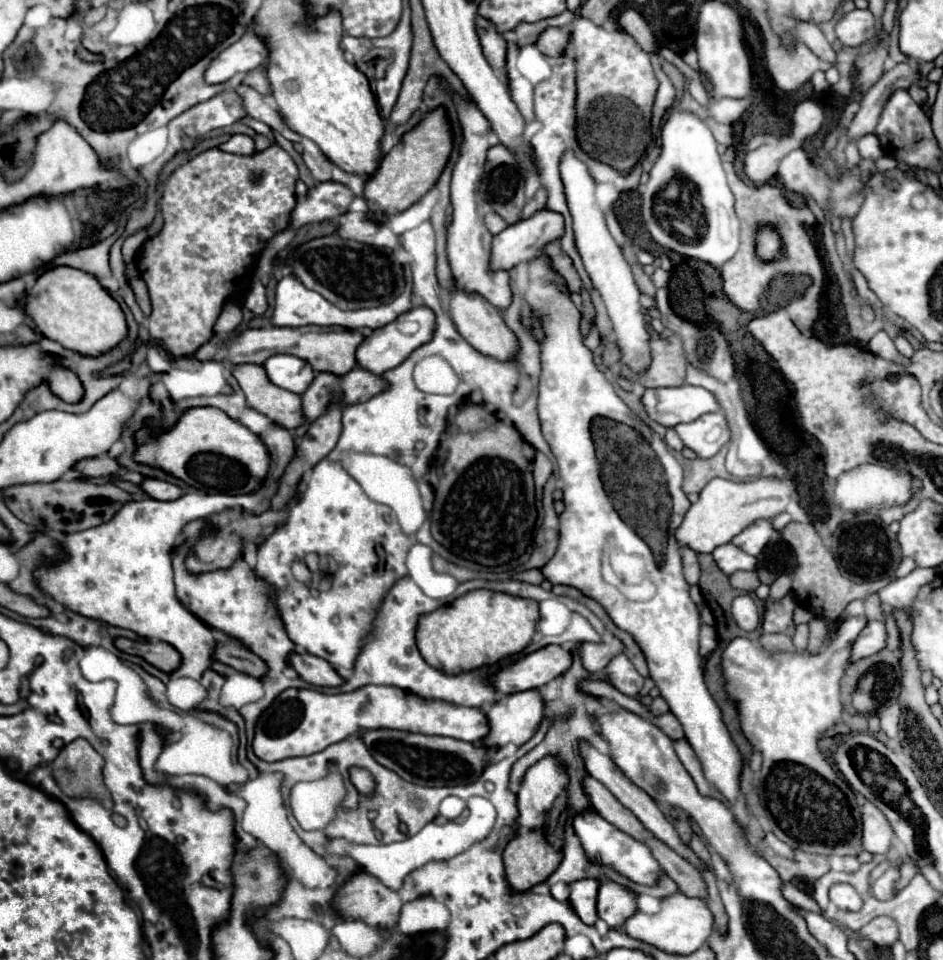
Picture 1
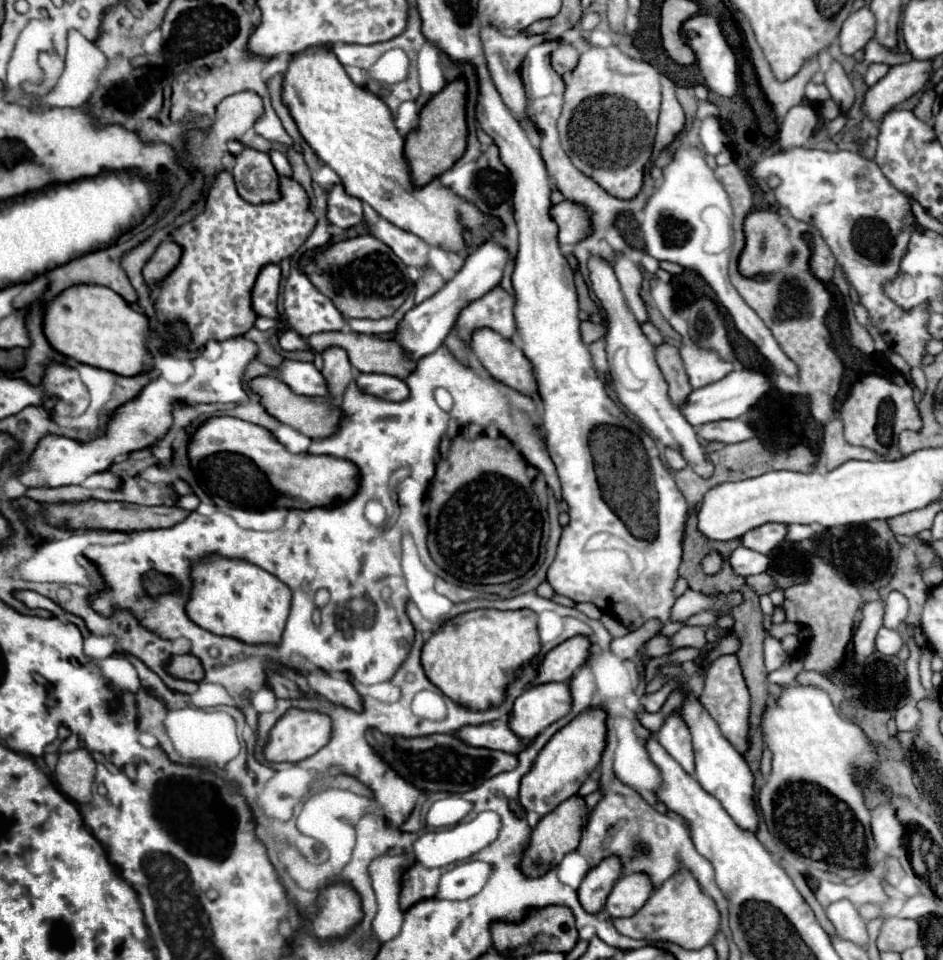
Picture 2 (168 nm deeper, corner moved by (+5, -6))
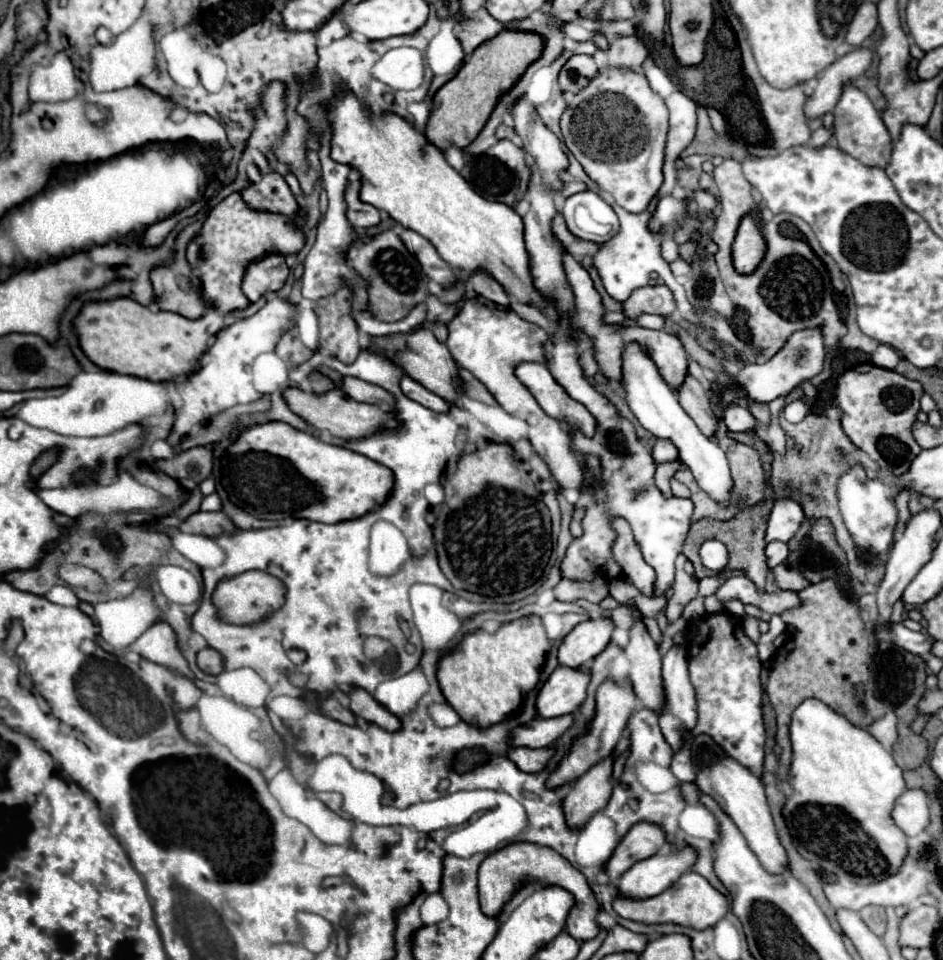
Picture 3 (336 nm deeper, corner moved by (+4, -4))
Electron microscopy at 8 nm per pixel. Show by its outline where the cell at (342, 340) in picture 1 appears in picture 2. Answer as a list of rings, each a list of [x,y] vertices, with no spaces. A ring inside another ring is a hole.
[[[332,331],[332,333],[314,333],[312,337],[308,337],[308,347],[314,351],[314,353],[322,353],[324,349],[330,349],[330,347],[340,347],[348,353],[348,361],[354,369],[362,371],[362,373],[386,373],[386,375],[394,375],[398,379],[406,377],[412,369],[414,369],[414,361],[408,361],[404,359],[404,353],[402,349],[396,345],[396,341],[392,339],[376,339],[372,335],[362,335],[362,333],[342,333],[342,331]]]

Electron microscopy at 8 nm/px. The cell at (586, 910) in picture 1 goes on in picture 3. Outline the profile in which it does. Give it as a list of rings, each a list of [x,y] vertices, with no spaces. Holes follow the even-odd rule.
[[[637,823],[637,827],[631,827],[629,833],[621,839],[621,843],[617,845],[617,849],[605,865],[609,879],[619,877],[633,863],[659,853],[665,847],[665,843],[667,839],[661,827],[653,827],[653,823]]]

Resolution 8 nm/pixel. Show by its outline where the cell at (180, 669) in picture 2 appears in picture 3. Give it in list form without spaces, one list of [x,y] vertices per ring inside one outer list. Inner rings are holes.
[[[205,647],[199,651],[197,663],[205,673],[211,673],[211,675],[219,675],[223,671],[223,655],[211,647]]]

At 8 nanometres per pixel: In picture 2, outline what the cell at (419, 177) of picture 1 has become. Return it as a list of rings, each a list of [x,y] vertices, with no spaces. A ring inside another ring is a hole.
[[[452,81],[438,95],[434,95],[424,109],[420,111],[420,123],[404,137],[404,159],[410,167],[410,181],[416,189],[428,185],[432,179],[448,171],[456,159],[462,157],[466,149],[466,121],[464,121],[464,105],[466,105],[466,83]]]

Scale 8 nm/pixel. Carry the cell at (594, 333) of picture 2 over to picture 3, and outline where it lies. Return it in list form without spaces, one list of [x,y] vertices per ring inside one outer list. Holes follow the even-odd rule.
[[[665,285],[641,287],[631,293],[631,297],[623,305],[623,311],[631,319],[635,319],[639,313],[659,313],[667,317],[675,313],[675,299]]]

